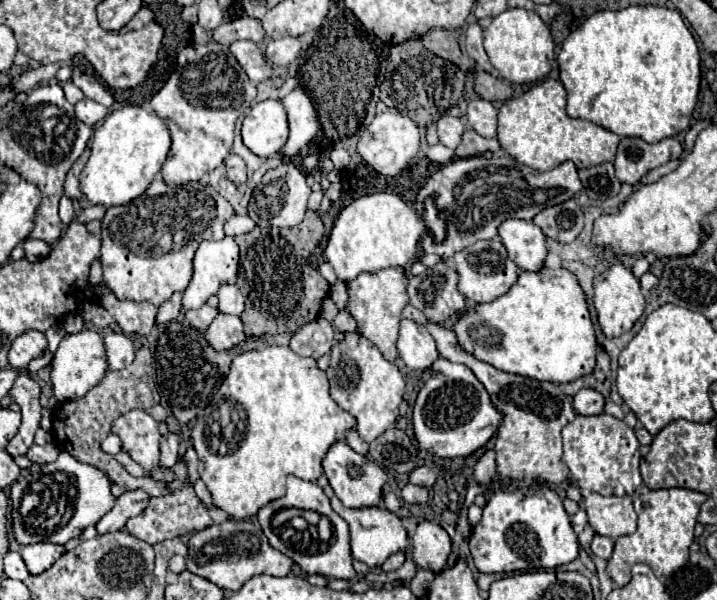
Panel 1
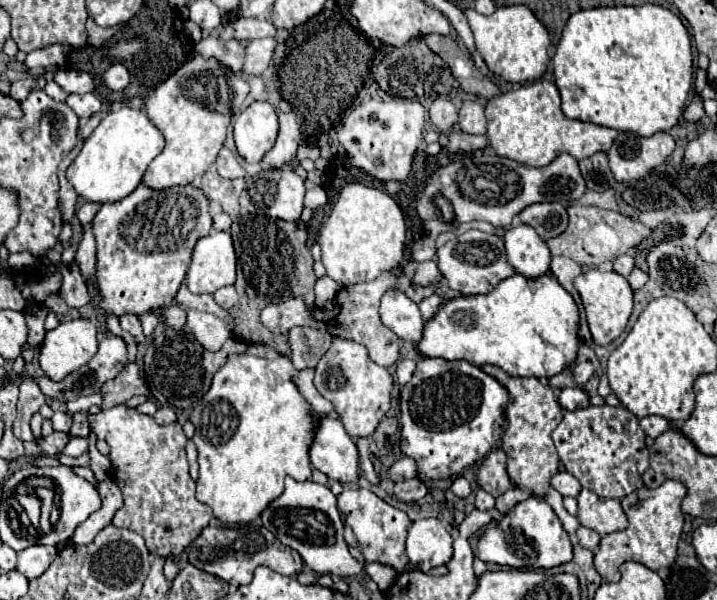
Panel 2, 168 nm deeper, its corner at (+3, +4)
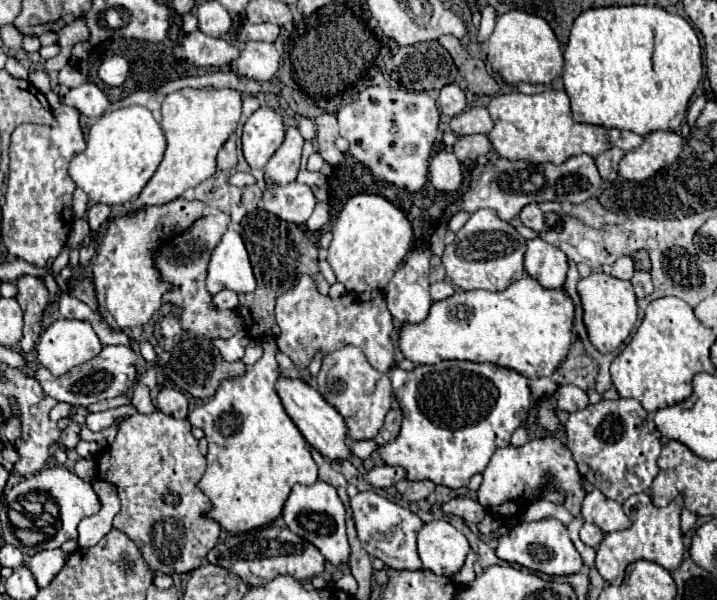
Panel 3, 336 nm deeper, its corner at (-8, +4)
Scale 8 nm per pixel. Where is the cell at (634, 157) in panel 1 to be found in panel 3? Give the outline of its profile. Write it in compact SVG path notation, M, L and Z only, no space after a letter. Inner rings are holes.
M652 132L644 136L644 142L630 150L618 166L618 174L626 180L642 182L656 174L660 168L672 164L682 152L684 138L676 132Z

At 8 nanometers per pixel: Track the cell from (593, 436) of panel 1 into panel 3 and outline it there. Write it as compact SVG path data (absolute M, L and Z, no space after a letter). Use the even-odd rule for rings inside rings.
M634 398L602 400L572 412L564 424L566 446L578 464L578 472L604 496L624 502L628 496L646 492L658 474L660 432L652 416Z

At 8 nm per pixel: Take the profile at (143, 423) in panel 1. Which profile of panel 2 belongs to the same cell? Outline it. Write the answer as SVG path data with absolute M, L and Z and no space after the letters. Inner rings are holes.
M97 393L79 396L66 406L71 417L84 412L97 438L109 444L111 476L123 494L123 506L115 512L111 522L141 534L151 554L179 556L213 518L211 508L195 498L195 482L189 474L185 456L187 438L181 424L173 422L169 426L159 426L151 416L139 414L135 408L123 404L107 408L101 414L90 414L90 407L101 402L102 397Z

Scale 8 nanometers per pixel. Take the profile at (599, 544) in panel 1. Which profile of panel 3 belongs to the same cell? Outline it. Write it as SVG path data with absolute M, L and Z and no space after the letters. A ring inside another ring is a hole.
M584 524L582 530L580 530L580 540L586 544L586 546L592 546L592 548L598 548L600 542L604 540L604 532L600 528L596 528L594 524Z

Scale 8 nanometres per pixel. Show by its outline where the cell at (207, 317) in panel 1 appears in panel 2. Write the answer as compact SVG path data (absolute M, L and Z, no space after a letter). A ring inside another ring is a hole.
M171 304L163 308L161 316L163 316L163 322L173 330L181 330L185 326L185 312L181 312L179 304Z

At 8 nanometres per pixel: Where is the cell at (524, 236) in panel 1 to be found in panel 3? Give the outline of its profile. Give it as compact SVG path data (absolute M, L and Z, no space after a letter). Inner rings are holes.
M536 236L532 240L526 240L524 270L544 288L562 288L568 272L566 254Z

